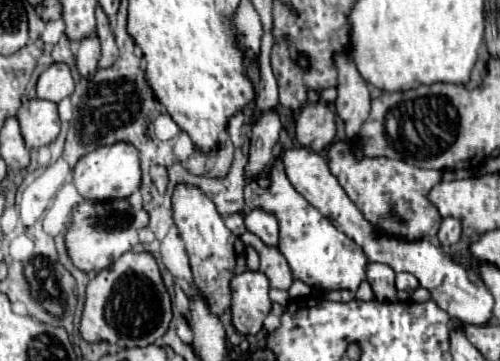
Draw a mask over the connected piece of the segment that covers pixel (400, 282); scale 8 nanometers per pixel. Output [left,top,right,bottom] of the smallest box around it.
[396,273,418,291]

